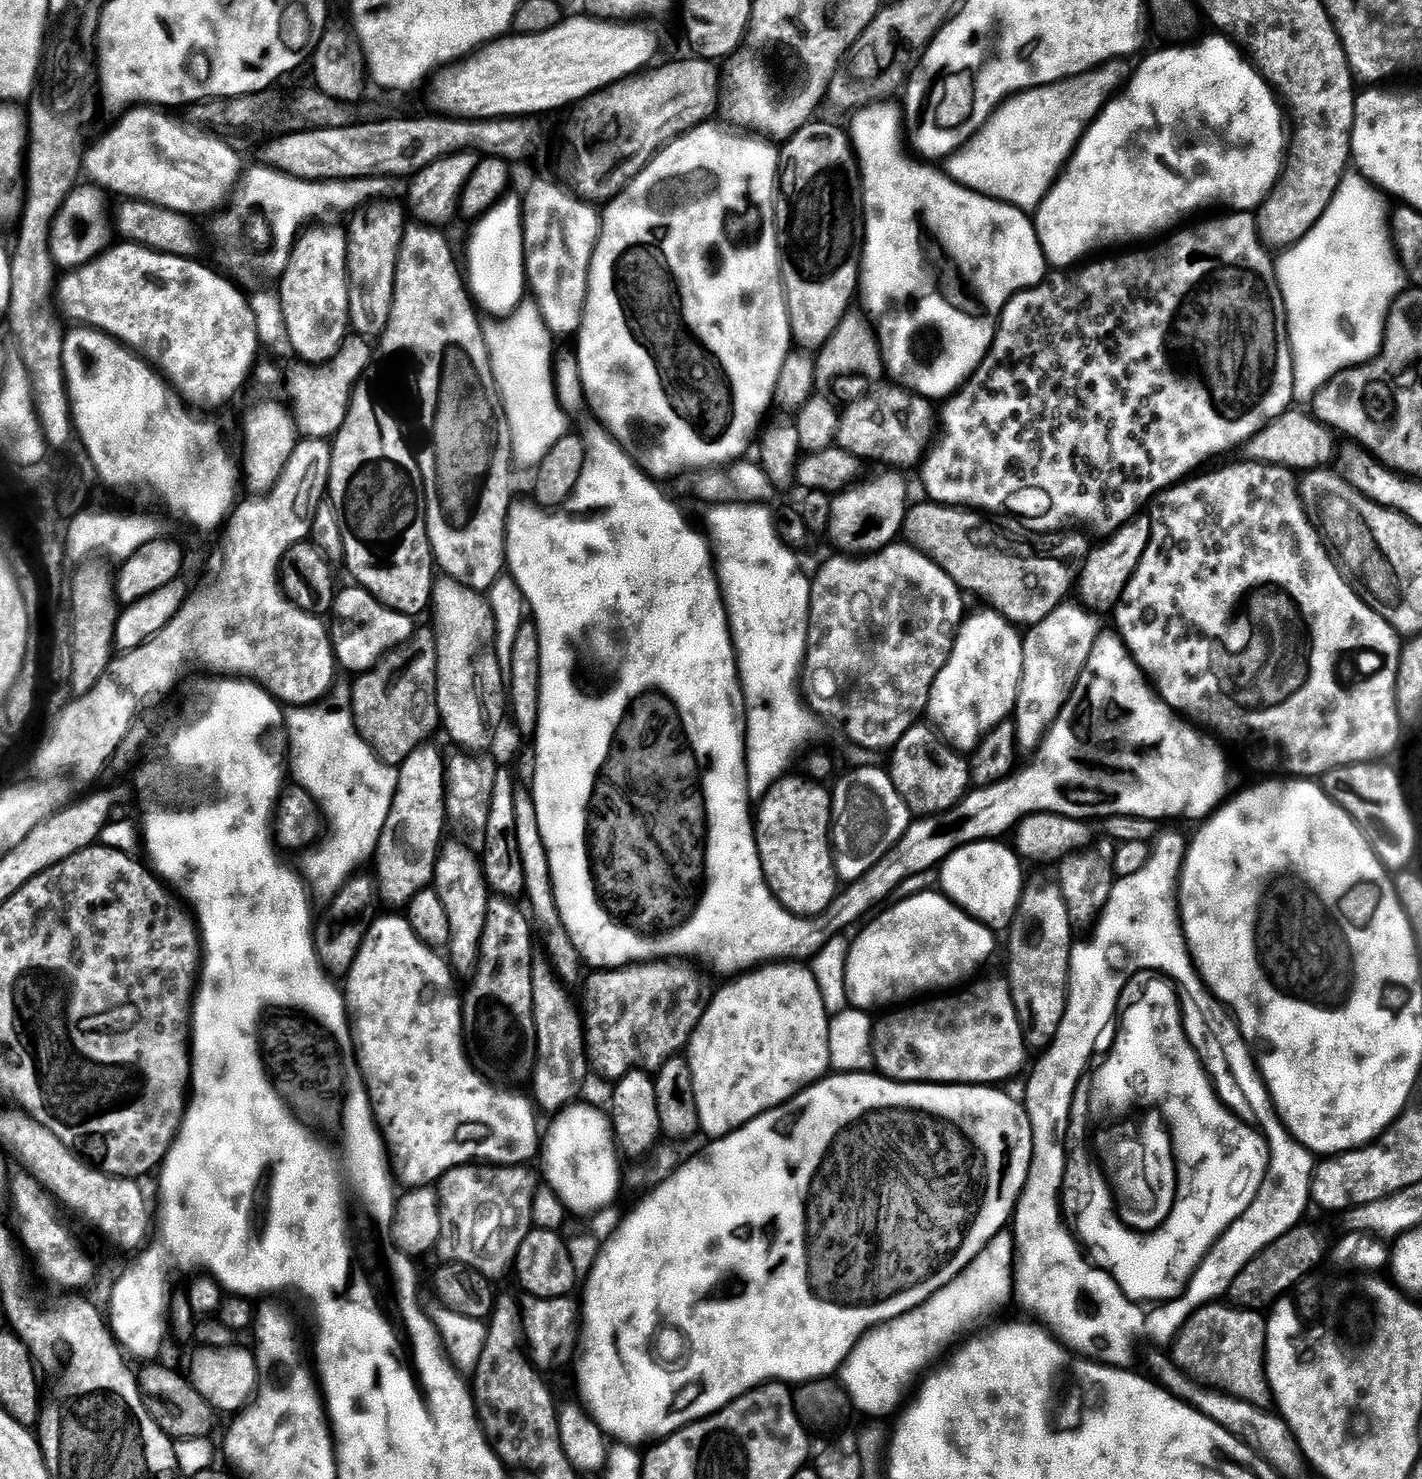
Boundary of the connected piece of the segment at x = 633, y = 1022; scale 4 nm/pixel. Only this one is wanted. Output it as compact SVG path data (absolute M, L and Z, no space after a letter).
M653 960L629 964L627 968L596 970L587 977L586 985L592 994L592 1010L586 1018L586 1043L591 1065L609 1082L620 1080L631 1072L659 1072L670 1058L681 1055L692 1041L698 1022L710 1000L710 991L704 985L704 976L692 962Z

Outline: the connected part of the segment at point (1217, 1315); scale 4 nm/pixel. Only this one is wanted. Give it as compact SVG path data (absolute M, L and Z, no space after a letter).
M1213 1302L1198 1309L1184 1323L1171 1345L1171 1359L1175 1360L1186 1375L1197 1381L1259 1408L1268 1408L1273 1403L1273 1398L1266 1367L1267 1319L1259 1311L1231 1307L1227 1308L1224 1302Z

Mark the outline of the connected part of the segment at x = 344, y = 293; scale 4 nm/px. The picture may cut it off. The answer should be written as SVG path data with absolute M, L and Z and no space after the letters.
M318 230L307 231L296 247L292 249L292 256L288 259L288 268L279 277L280 284L280 312L284 315L284 328L288 331L288 340L292 348L305 360L308 366L324 366L331 362L340 352L345 337L350 332L348 319L348 237L342 231Z

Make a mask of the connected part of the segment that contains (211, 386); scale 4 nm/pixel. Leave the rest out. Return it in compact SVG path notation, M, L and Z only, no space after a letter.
M120 242L117 245L117 248L115 246L109 247L102 255L91 260L89 264L83 264L81 268L71 269L65 275L68 277L65 280L63 277L59 281L58 300L60 296L61 310L73 320L73 325L87 326L93 330L99 330L131 348L133 352L139 354L149 364L159 369L166 377L167 383L175 391L177 388L181 392L177 393L191 405L224 404L227 400L234 399L239 394L240 387L243 386L248 376L250 378L250 375L253 373L254 367L258 362L258 359L256 360L256 351L260 348L260 336L256 333L256 316L252 313L252 308L248 305L247 298L243 296L245 293L235 283L232 283L232 285L228 281L223 280L212 269L206 268L188 256L174 256L171 252L156 252L153 248L143 248L137 244L129 244L127 242Z

